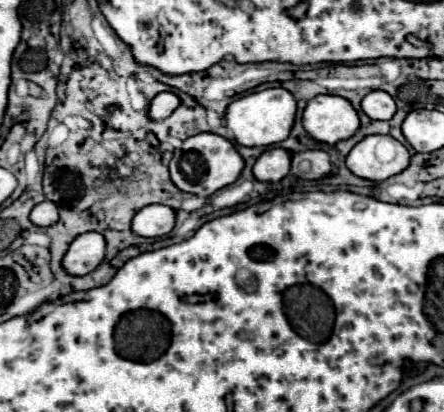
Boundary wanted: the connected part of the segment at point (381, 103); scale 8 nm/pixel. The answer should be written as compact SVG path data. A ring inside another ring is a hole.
M371 91L361 101L363 111L371 119L391 119L395 115L395 101L385 91Z

